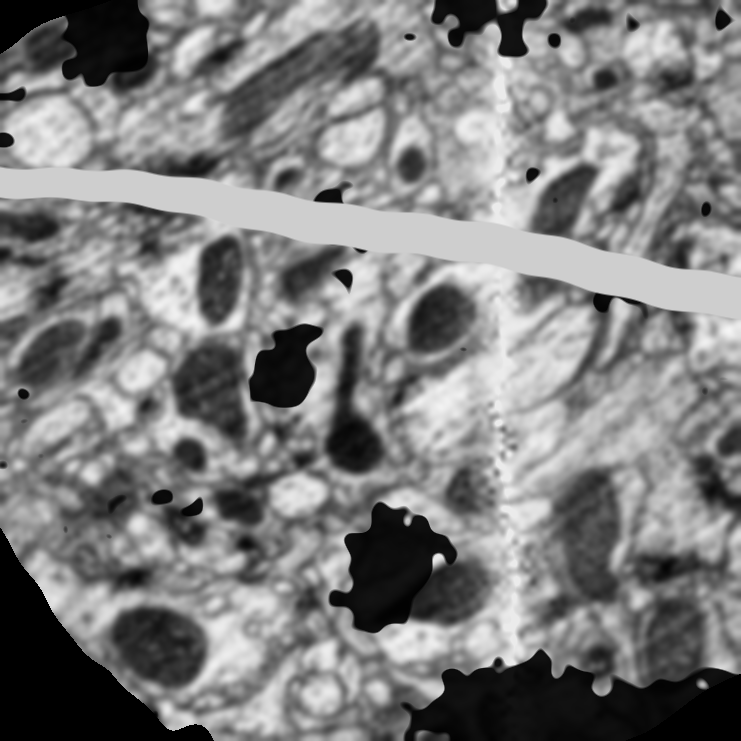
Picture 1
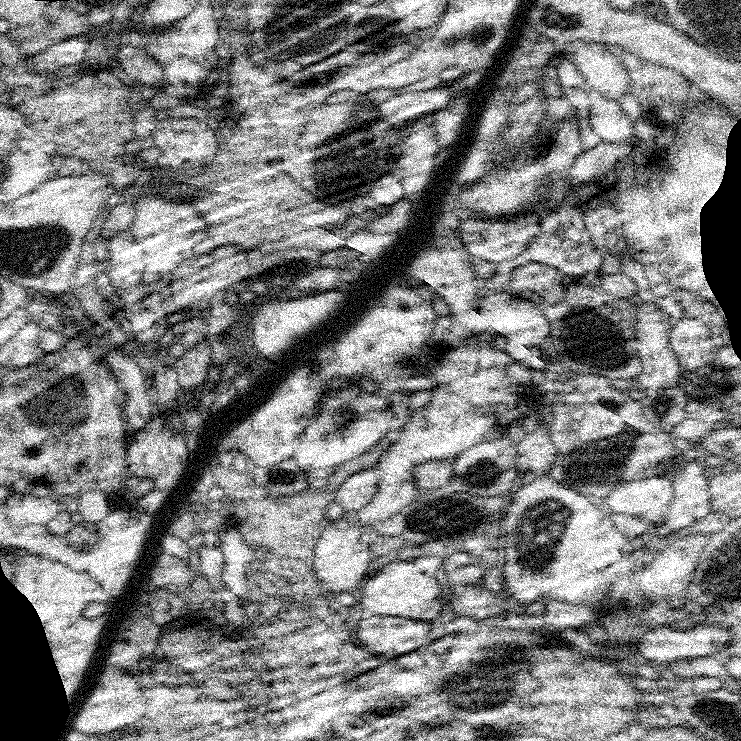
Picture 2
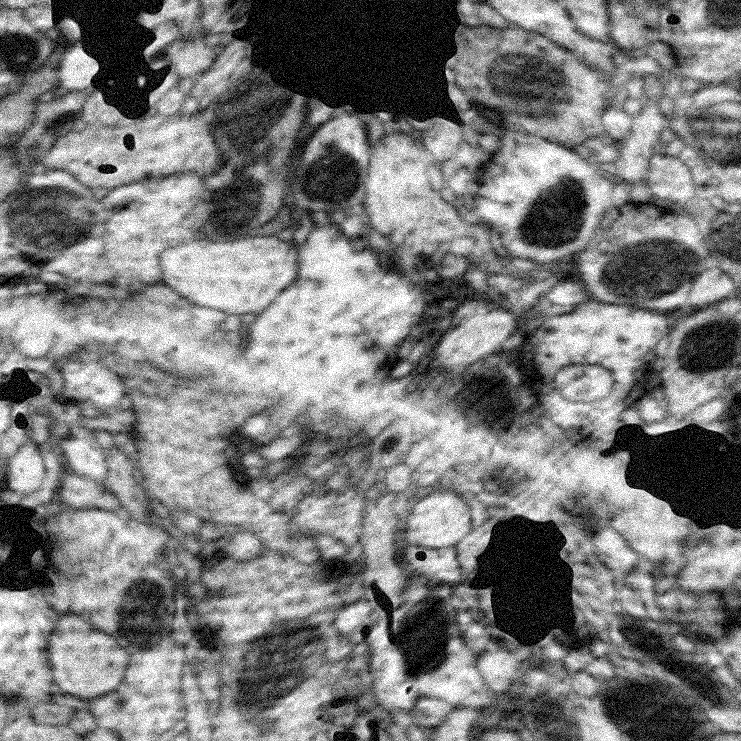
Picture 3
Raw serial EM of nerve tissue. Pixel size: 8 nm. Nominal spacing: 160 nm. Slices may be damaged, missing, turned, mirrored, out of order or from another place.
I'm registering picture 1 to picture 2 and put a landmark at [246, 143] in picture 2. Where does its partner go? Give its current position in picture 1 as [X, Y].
[686, 469]

